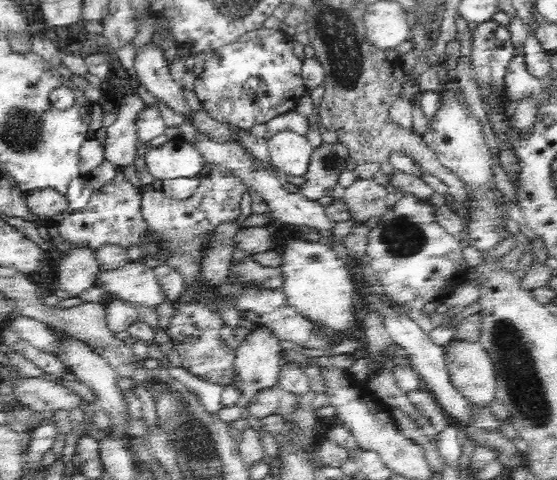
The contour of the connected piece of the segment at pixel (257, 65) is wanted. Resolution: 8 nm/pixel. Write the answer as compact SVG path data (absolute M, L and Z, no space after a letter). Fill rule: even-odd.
M262 28L241 35L235 43L220 47L220 50L206 59L204 70L194 81L193 90L204 108L203 111L214 120L248 130L257 123L267 123L273 117L279 117L296 109L299 99L308 89L302 78L303 61L293 52L291 41L292 38L282 30Z

